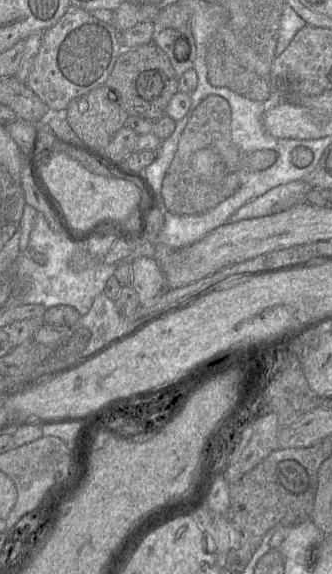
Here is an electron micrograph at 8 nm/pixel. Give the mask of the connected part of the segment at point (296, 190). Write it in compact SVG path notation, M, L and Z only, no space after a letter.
M303 180L278 185L241 206L227 222L238 222L282 212L305 201L311 186Z

